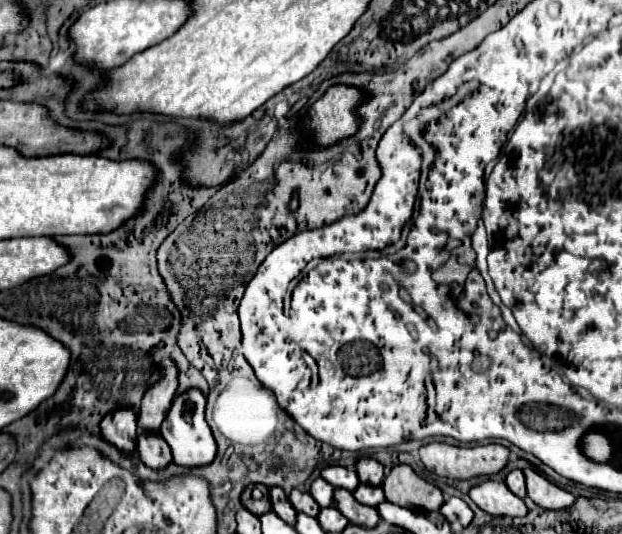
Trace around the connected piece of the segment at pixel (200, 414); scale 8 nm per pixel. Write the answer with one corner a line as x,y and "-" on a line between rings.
196,389
184,391
184,395
178,395
172,401
172,407
164,419
164,427
160,427
160,435
170,445
174,463
178,463
178,465
184,465
184,467
208,465
216,455
216,441
204,419
204,405
206,405
206,397
200,391
196,391

